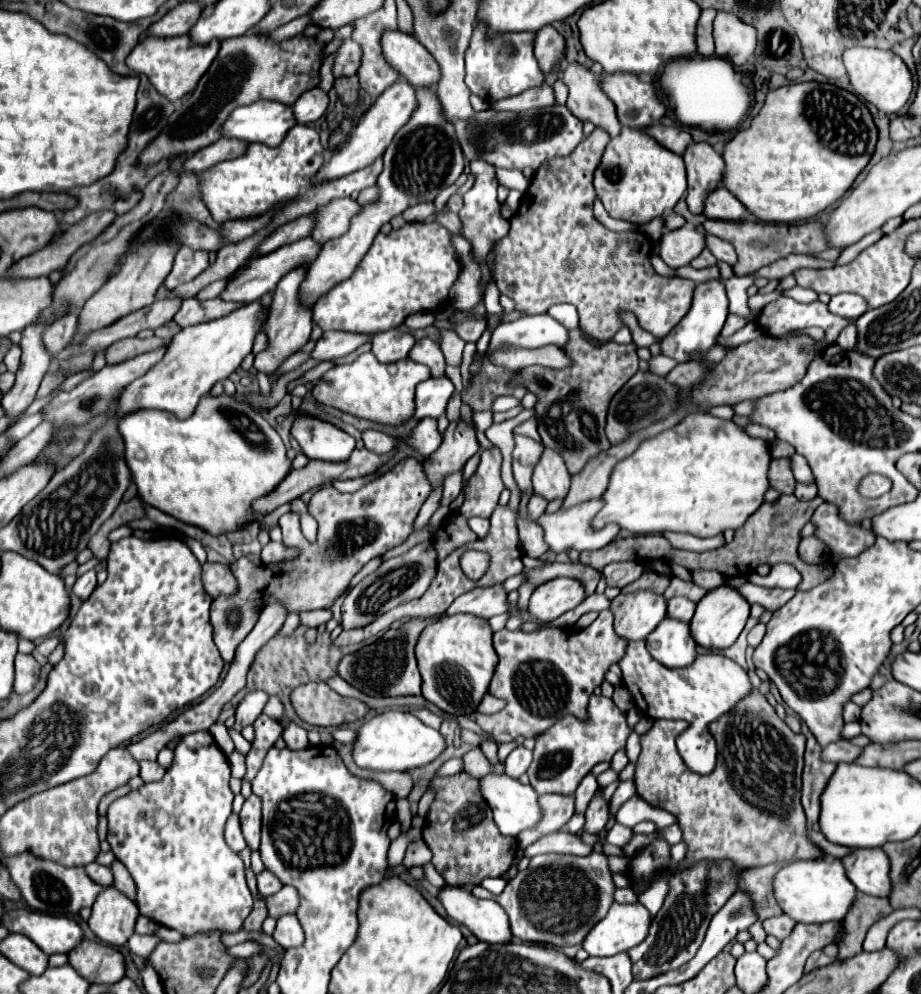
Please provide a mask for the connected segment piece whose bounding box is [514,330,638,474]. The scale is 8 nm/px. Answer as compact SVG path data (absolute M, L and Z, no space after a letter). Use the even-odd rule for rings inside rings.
M580 330L570 332L570 342L564 350L572 358L572 366L564 370L528 366L520 370L520 374L514 378L514 384L522 384L528 392L538 396L536 418L542 444L554 452L560 452L568 472L576 474L590 458L610 448L610 442L604 434L608 404L620 386L638 372L638 356L634 344L622 346L608 342L606 346L596 348L582 338Z

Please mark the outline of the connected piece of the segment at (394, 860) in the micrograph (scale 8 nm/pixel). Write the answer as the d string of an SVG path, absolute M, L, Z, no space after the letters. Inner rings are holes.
M410 828L410 832L408 832L408 834L402 834L400 838L392 840L392 844L390 844L390 850L388 850L388 864L390 864L390 866L394 866L394 864L400 864L400 862L404 860L404 854L406 854L406 848L408 848L408 844L410 844L412 840L420 840L420 838L422 838L420 830L416 830L416 828Z

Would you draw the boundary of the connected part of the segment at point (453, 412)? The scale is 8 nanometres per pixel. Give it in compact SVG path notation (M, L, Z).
M453 393L446 407L446 415L450 422L458 422L462 399L460 393Z

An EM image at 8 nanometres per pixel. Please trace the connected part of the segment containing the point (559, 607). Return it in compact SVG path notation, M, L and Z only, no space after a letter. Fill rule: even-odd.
M554 578L540 584L532 598L528 612L540 620L552 622L568 610L574 610L586 598L584 584L574 578Z

